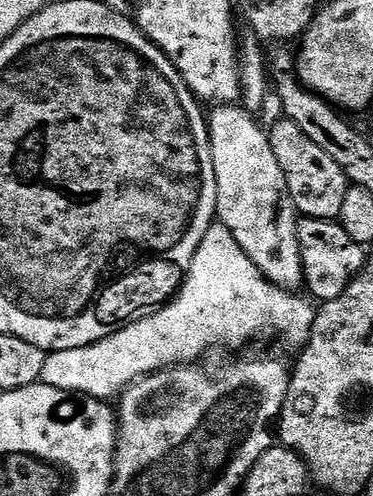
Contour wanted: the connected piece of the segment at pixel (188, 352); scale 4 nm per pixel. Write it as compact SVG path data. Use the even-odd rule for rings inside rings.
M216 220L211 223L209 232L205 232L205 240L201 240L193 256L191 266L187 269L187 277L179 287L178 294L170 302L156 309L148 318L121 327L105 340L94 342L85 348L50 351L45 360L45 369L41 371L41 382L42 385L61 388L73 394L88 394L91 398L111 400L122 395L137 378L156 374L167 366L198 363L204 357L202 354L214 346L243 348L246 347L243 346L246 342L251 342L254 338L271 338L276 334L277 337L284 338L289 345L302 348L307 344L307 337L311 335L315 312L316 307L310 297L302 298L299 292L274 286L259 271L257 264L253 264L253 260L245 256L237 240L233 240L233 232L229 232L229 228L225 228L222 222Z

